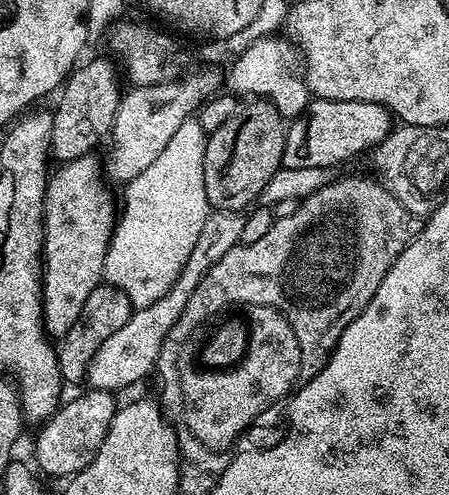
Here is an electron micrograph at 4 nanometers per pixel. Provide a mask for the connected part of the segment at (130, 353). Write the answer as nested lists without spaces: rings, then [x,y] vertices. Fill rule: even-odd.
[[[211,211],[196,238],[196,246],[192,246],[192,252],[188,254],[188,260],[184,262],[176,282],[172,282],[170,289],[156,302],[152,302],[152,306],[131,311],[128,322],[124,322],[124,326],[120,326],[120,330],[116,330],[116,334],[112,334],[112,338],[108,338],[104,346],[100,346],[100,350],[96,350],[86,371],[85,383],[91,389],[117,393],[118,388],[130,388],[133,384],[140,383],[149,372],[151,375],[155,371],[160,346],[164,346],[168,330],[172,330],[176,318],[184,314],[184,306],[188,306],[188,298],[192,298],[192,290],[196,290],[204,274],[208,274],[208,270],[212,270],[212,266],[216,266],[216,262],[220,262],[220,258],[224,258],[228,250],[239,244],[243,219],[242,212]]]

